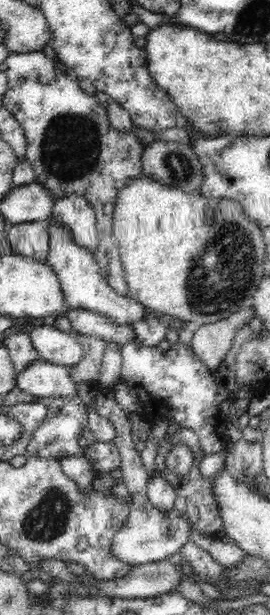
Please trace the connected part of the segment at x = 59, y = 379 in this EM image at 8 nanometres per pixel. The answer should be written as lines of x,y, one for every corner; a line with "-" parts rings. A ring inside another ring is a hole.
42,358
17,371
16,387
39,398
75,397
76,384
68,367
49,363

